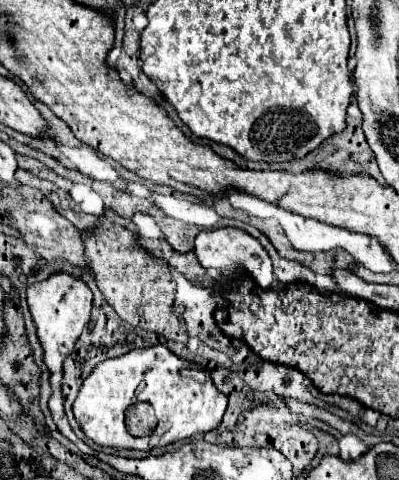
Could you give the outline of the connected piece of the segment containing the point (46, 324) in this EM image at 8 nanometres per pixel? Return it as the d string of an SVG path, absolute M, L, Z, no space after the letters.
M55 272L51 274L47 280L37 282L33 286L27 288L27 304L29 304L29 312L37 324L37 336L41 340L41 346L45 350L45 364L51 370L51 388L53 388L53 396L49 400L49 408L53 414L53 420L59 428L59 432L69 438L73 442L73 428L67 422L65 410L63 410L63 392L61 392L61 382L63 382L63 362L69 356L69 352L73 352L73 346L77 342L77 338L81 336L83 328L89 324L89 314L91 314L91 302L93 302L93 294L89 290L89 286L65 272Z

